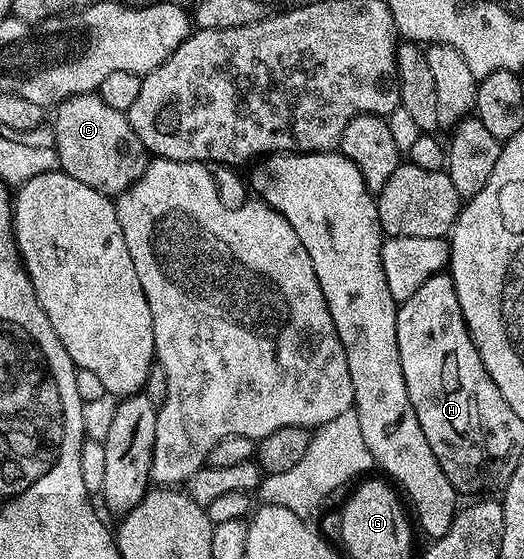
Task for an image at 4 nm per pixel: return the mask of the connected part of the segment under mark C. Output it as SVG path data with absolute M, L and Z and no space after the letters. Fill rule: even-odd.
M98 93L70 95L68 99L61 100L54 111L55 140L53 140L53 146L59 155L59 166L63 174L102 191L108 197L115 197L126 191L136 178L135 166L139 163L139 151L141 152L141 144L126 114L111 108L110 105L105 105L105 101Z

